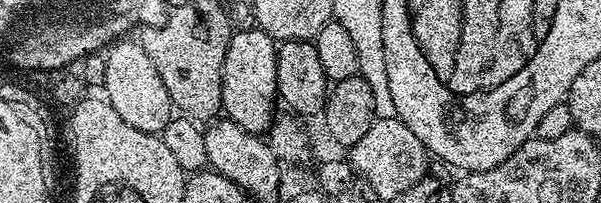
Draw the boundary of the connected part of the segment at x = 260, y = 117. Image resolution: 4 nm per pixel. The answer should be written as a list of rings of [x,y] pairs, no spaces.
[[[251,29],[249,31],[235,30],[230,36],[230,48],[228,53],[224,57],[224,65],[222,66],[222,111],[225,118],[230,119],[233,123],[238,125],[240,129],[244,131],[250,131],[251,134],[261,136],[263,133],[269,132],[271,123],[276,118],[276,112],[274,112],[274,103],[276,107],[276,100],[278,99],[278,86],[276,85],[276,57],[278,56],[278,49],[276,41],[268,33],[257,29]]]

